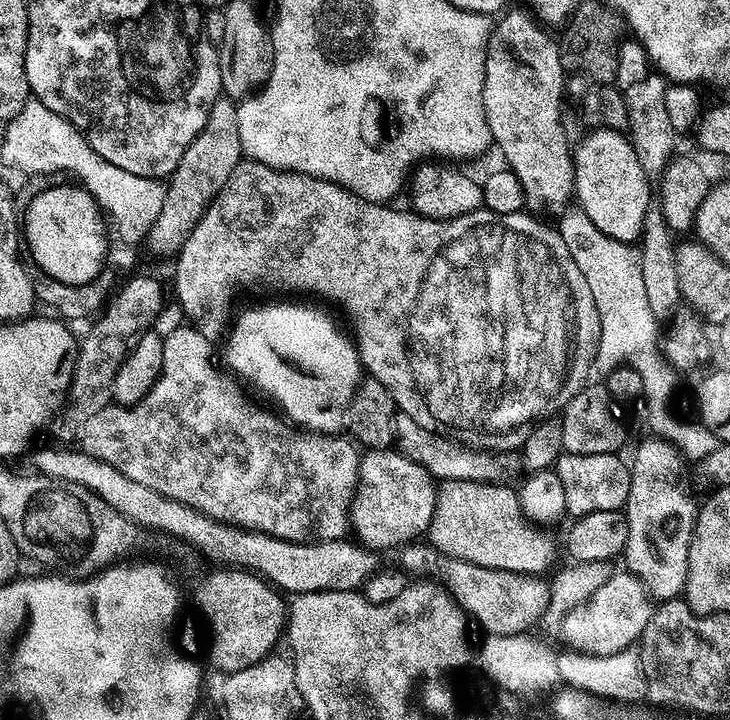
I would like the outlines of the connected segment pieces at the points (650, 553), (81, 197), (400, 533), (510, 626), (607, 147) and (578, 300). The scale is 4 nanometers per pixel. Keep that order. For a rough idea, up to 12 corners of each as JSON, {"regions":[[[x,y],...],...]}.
{"regions":[[[663,438],[630,459],[627,571],[683,593],[698,500]],[[83,186],[38,194],[22,240],[43,275],[106,267],[106,217]],[[368,450],[350,524],[365,548],[428,531],[438,484],[397,450]],[[440,556],[435,579],[487,635],[527,633],[547,579]],[[609,128],[574,148],[574,196],[611,240],[641,239],[653,185]],[[241,159],[180,247],[337,296],[426,430],[523,449],[600,319],[524,210],[428,220]]]}

